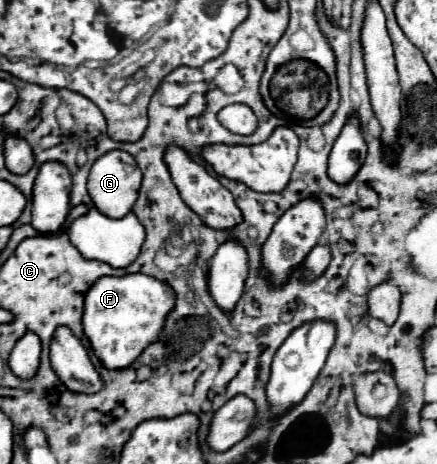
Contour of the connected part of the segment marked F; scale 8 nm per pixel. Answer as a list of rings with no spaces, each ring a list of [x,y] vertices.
[[[141,272],[99,278],[85,294],[83,328],[101,364],[109,370],[129,368],[129,364],[133,364],[133,360],[137,360],[137,356],[161,334],[175,298],[167,282]]]

